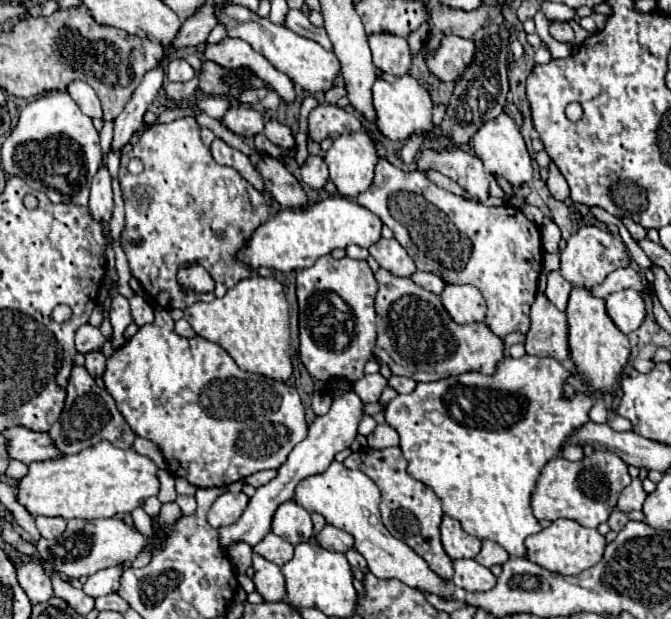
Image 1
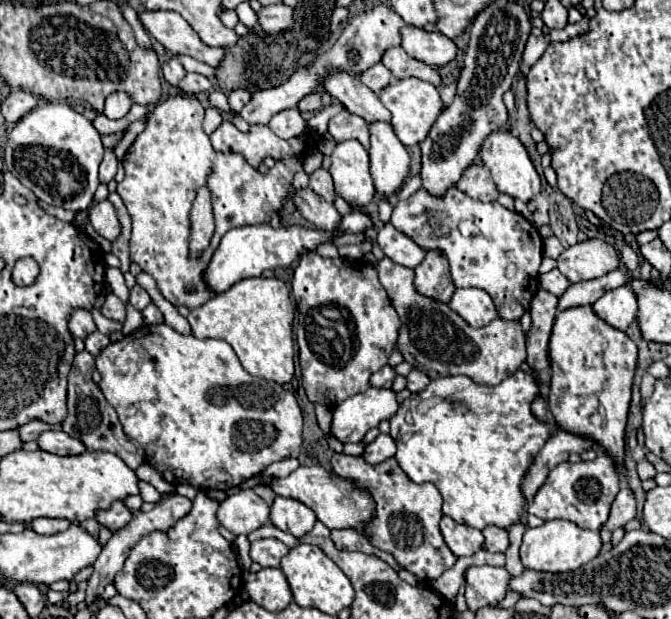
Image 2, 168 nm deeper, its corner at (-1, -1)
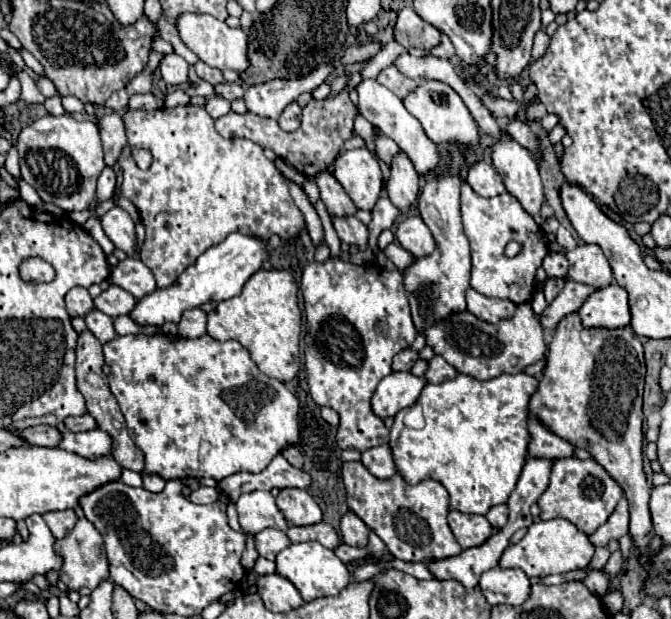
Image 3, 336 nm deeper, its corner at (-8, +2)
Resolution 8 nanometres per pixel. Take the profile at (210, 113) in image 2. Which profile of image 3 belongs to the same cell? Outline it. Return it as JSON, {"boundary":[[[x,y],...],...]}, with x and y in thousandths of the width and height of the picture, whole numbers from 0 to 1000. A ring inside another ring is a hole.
{"boundary":[[[316,155],[316,158],[310,158],[310,165],[307,165],[304,174],[322,194],[322,191],[328,191],[328,187],[334,187],[334,184],[343,181],[343,165],[337,158],[331,158],[331,155]]]}

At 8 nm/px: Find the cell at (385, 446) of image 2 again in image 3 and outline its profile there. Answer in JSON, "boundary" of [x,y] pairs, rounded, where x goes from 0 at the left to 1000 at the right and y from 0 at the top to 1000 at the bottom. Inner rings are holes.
{"boundary":[[[560,721],[560,724],[539,730],[539,750],[554,769],[566,775],[578,775],[581,769],[590,766],[590,753],[587,753],[584,730],[578,721]]]}

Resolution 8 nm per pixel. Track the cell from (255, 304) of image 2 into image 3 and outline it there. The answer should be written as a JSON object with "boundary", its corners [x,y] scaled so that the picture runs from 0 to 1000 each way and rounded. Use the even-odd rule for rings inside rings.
{"boundary":[[[408,433],[385,436],[379,446],[373,446],[373,452],[364,459],[355,478],[331,485],[316,504],[310,504],[310,540],[316,546],[358,553],[373,569],[373,578],[382,585],[387,601],[417,617],[432,617],[447,598],[444,549],[447,549],[449,523],[450,502],[444,498],[444,459],[432,439],[408,436]]]}

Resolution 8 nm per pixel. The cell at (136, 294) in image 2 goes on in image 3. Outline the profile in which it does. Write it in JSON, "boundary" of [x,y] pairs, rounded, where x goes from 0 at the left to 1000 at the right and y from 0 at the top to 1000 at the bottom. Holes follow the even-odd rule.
{"boundary":[[[209,417],[179,420],[167,433],[164,449],[173,462],[194,472],[203,485],[209,485],[212,478],[230,472],[230,465],[232,465],[232,456],[230,456],[230,446],[227,446],[224,433]]]}

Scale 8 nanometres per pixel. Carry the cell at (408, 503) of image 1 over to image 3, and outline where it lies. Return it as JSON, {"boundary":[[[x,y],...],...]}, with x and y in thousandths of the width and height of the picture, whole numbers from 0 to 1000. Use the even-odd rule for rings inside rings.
{"boundary":[[[516,746],[510,756],[510,772],[519,792],[519,817],[525,827],[531,827],[542,847],[554,856],[560,856],[560,863],[572,872],[572,879],[578,882],[581,895],[587,901],[605,905],[605,908],[638,908],[638,905],[653,905],[653,901],[668,901],[668,898],[680,898],[689,892],[677,859],[671,856],[665,834],[668,834],[668,795],[665,788],[650,779],[650,775],[632,775],[620,785],[611,785],[599,775],[596,766],[584,769],[581,775],[563,775],[557,772],[539,746]]]}

